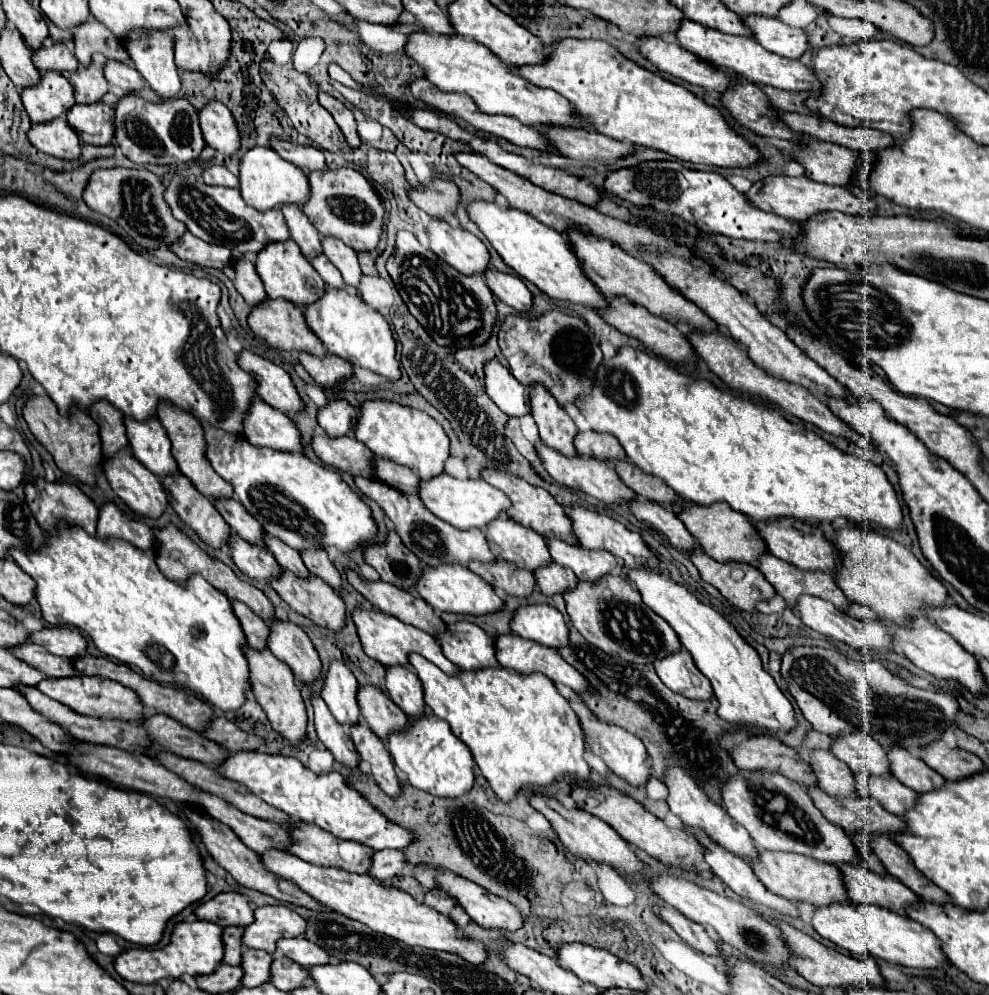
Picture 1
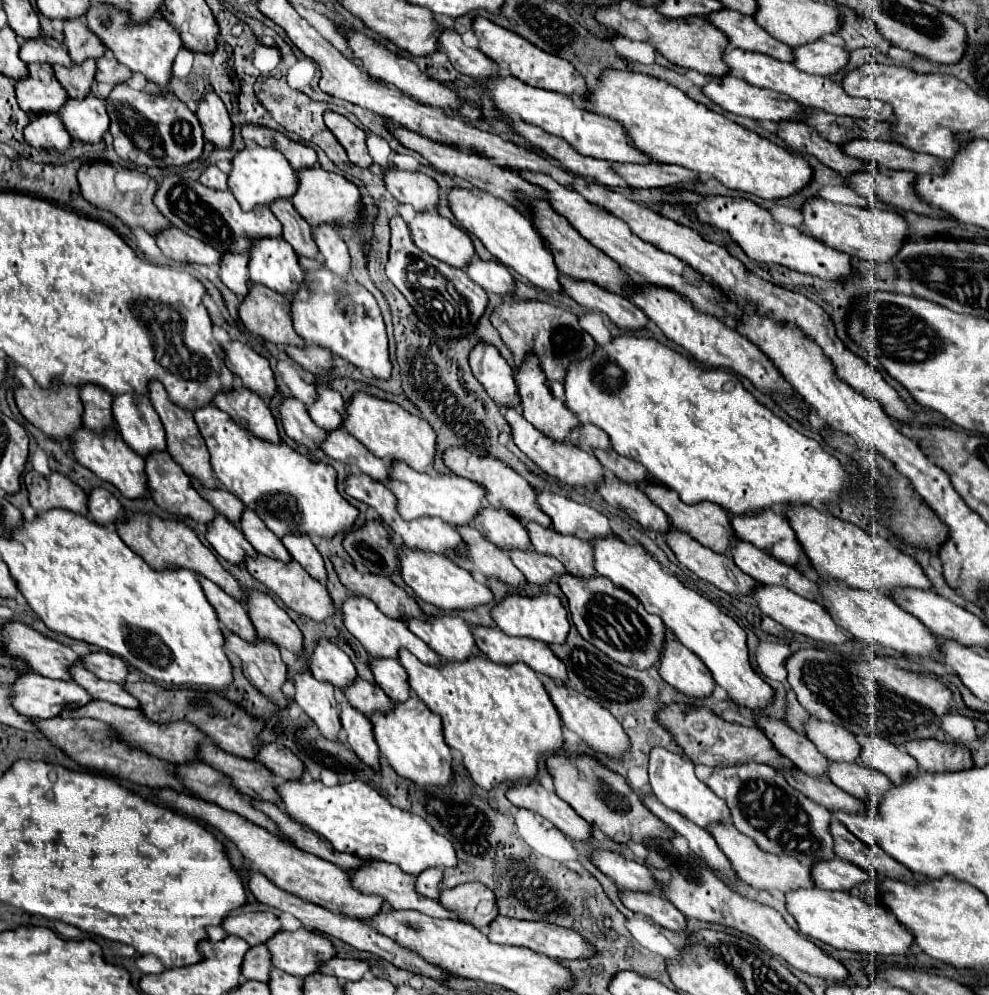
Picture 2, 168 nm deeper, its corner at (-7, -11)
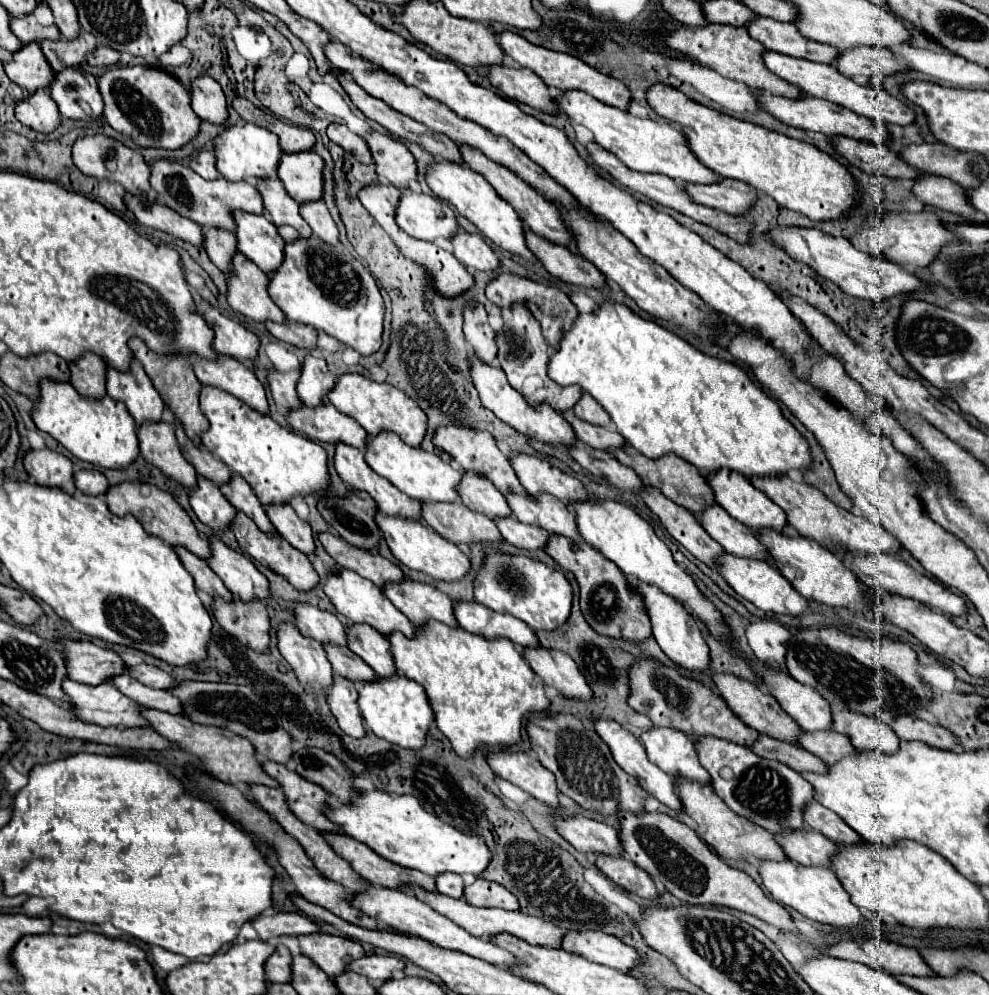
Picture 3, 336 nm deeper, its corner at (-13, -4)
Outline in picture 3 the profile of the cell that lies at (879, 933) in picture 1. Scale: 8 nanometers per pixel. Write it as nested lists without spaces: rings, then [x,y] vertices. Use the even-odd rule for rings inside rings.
[[[785,860],[785,862],[761,862],[759,872],[763,878],[763,886],[773,894],[777,902],[795,908],[809,920],[831,924],[837,928],[855,928],[865,922],[865,916],[851,902],[849,892],[843,888],[833,870],[817,866],[801,866],[793,860]]]

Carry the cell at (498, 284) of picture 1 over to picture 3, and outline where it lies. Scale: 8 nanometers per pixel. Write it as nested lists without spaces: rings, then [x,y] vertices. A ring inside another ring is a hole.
[[[461,230],[453,240],[453,254],[461,264],[465,264],[471,272],[473,270],[485,270],[493,272],[499,268],[501,258],[491,250],[491,246],[479,236],[479,234],[469,234]]]

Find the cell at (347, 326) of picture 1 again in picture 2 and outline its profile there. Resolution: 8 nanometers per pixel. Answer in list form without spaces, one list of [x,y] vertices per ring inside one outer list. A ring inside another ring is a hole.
[[[327,267],[307,271],[303,285],[299,285],[293,295],[291,319],[293,329],[299,337],[303,337],[307,345],[313,343],[325,347],[333,355],[347,359],[355,367],[365,369],[379,379],[389,379],[391,363],[387,351],[385,323],[375,297],[359,283],[335,277],[335,273],[331,273]]]

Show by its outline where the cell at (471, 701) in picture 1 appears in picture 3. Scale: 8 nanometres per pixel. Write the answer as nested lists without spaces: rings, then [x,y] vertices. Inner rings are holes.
[[[429,622],[429,626],[417,630],[415,638],[407,638],[401,632],[393,632],[389,636],[389,642],[399,674],[419,682],[425,688],[435,712],[437,728],[451,740],[453,750],[463,758],[473,758],[481,748],[519,744],[525,716],[531,712],[549,710],[545,686],[535,682],[535,672],[525,662],[523,652],[517,650],[515,644],[505,638],[489,642],[477,634],[469,634],[463,628],[453,630],[449,626],[441,626],[441,622]]]

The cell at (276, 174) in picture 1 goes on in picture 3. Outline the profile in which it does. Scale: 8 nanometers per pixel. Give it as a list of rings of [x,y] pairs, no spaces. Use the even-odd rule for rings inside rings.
[[[243,124],[243,126],[231,126],[227,128],[219,140],[213,142],[217,146],[217,170],[221,172],[223,178],[231,182],[241,182],[249,178],[271,178],[277,176],[279,160],[281,160],[281,146],[277,134],[259,128],[255,124]]]

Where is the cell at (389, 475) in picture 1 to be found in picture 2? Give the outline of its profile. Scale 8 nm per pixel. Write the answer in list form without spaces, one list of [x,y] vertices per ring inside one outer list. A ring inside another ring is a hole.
[[[335,429],[335,431],[327,433],[325,441],[319,443],[319,447],[331,459],[337,459],[337,461],[349,465],[351,471],[367,473],[369,477],[373,477],[375,481],[381,481],[381,483],[385,483],[389,477],[389,473],[387,473],[389,463],[385,459],[379,459],[373,453],[369,453],[367,447],[363,443],[355,441],[355,437],[351,437],[351,433],[347,433],[345,429]]]

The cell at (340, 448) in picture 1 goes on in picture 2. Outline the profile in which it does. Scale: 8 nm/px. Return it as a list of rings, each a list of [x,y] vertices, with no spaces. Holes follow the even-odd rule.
[[[285,397],[279,403],[279,421],[285,429],[285,433],[293,441],[305,443],[311,451],[317,451],[317,443],[321,443],[327,435],[325,429],[319,429],[311,417],[307,417],[305,405],[297,397]]]

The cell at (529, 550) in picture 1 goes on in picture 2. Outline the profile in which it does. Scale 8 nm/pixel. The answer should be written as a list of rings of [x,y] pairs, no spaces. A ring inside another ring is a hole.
[[[483,507],[483,513],[479,513],[479,519],[475,519],[473,525],[499,549],[531,549],[527,529],[505,509]]]

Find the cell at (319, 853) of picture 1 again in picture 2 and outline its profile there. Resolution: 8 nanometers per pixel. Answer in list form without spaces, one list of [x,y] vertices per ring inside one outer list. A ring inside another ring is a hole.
[[[367,861],[365,867],[359,867],[355,873],[351,871],[351,881],[353,881],[353,887],[363,891],[363,893],[375,893],[375,895],[381,895],[393,909],[413,909],[413,911],[419,911],[419,913],[425,913],[429,917],[439,917],[439,919],[455,919],[459,921],[459,915],[453,913],[453,911],[447,911],[439,901],[433,901],[433,899],[427,899],[419,893],[415,893],[415,883],[413,883],[413,877],[403,873],[397,865],[391,865],[391,863],[383,863],[383,861]]]

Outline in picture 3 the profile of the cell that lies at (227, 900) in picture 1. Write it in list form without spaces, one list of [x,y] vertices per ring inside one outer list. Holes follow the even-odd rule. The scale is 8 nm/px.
[[[275,912],[271,916],[261,914],[251,920],[261,940],[285,936],[285,934],[313,934],[319,932],[317,924],[299,912]]]

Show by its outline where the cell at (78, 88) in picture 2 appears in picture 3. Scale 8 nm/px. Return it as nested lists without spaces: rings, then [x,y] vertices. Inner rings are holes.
[[[81,32],[81,36],[73,42],[65,42],[65,38],[61,38],[59,42],[41,42],[41,48],[43,48],[47,62],[57,72],[57,60],[65,68],[81,66],[85,62],[87,54],[97,48],[97,40],[89,32]]]

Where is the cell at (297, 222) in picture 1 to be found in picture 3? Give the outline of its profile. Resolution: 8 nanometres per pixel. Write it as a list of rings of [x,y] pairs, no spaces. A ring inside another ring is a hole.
[[[265,178],[265,182],[259,182],[259,192],[263,196],[263,204],[271,214],[271,220],[277,226],[293,226],[303,238],[311,236],[309,224],[299,214],[299,204],[289,198],[287,190],[283,188],[283,182],[279,178]]]

